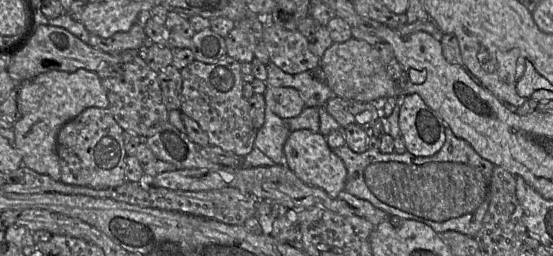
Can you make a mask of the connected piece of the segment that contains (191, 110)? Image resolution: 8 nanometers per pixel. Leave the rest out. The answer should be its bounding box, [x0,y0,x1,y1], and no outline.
[180,56,257,157]

